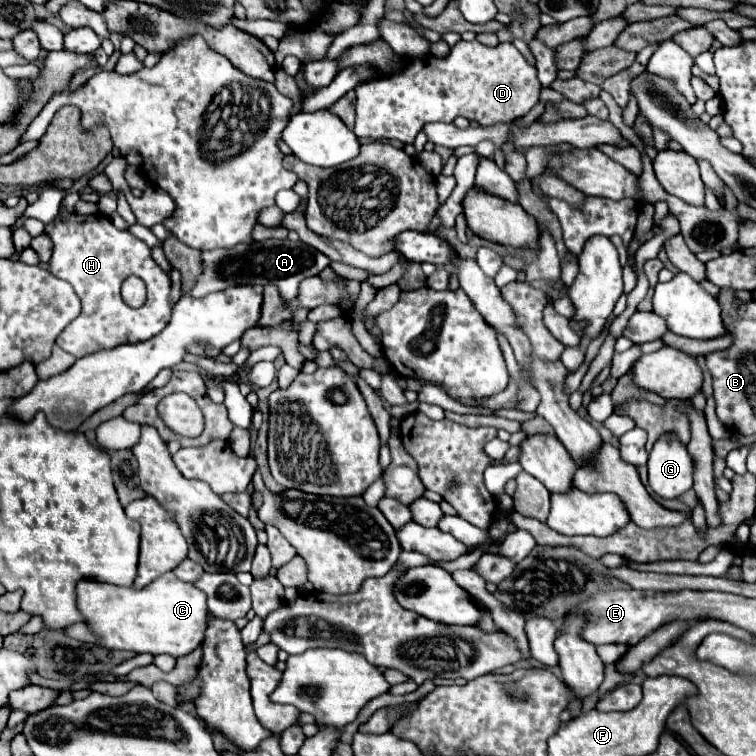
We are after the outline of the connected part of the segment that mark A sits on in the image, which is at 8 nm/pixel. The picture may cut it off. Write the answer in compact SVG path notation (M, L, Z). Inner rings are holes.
M264 240L264 242L252 242L252 244L238 244L230 250L216 250L216 252L204 252L204 270L198 278L198 284L192 288L190 296L200 298L210 292L224 290L228 286L236 284L274 284L280 290L280 296L284 300L294 300L298 294L298 284L308 278L316 276L320 270L324 270L330 264L330 258L322 252L310 248L304 242L292 242L292 240Z

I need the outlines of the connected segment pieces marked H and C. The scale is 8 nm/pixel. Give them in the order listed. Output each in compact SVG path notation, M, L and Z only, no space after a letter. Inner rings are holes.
M68 214L46 226L46 234L54 244L50 272L72 284L82 300L82 312L56 338L56 344L68 354L82 358L98 350L114 348L130 340L148 340L160 332L172 316L170 292L172 280L150 256L150 248L130 232L118 230L108 216ZM128 276L138 276L148 286L144 306L130 308L120 298L120 286Z
M172 572L156 578L142 590L104 584L98 580L78 582L78 610L86 626L96 636L96 644L108 650L132 650L170 654L174 658L190 654L204 640L206 594L192 584L178 580Z

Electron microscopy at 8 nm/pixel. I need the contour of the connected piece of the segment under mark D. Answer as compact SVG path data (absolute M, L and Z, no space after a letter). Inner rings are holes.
M380 38L370 44L350 46L338 58L340 70L354 64L366 64L382 70L382 74L374 80L366 80L356 86L356 136L376 140L394 138L404 144L412 144L416 134L422 130L422 124L452 122L456 116L464 116L480 126L510 124L538 102L542 88L536 68L524 60L512 42L490 48L478 40L460 40L444 58L436 58L432 54L406 58L398 62L398 68L394 68L394 62L396 54Z

